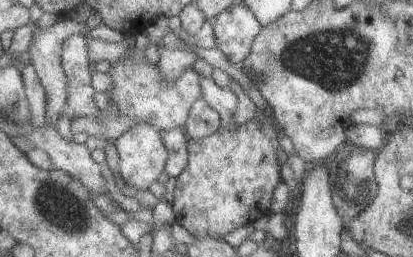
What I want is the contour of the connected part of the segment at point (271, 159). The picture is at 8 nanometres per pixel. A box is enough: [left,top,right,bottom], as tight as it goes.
[173,108,284,239]

